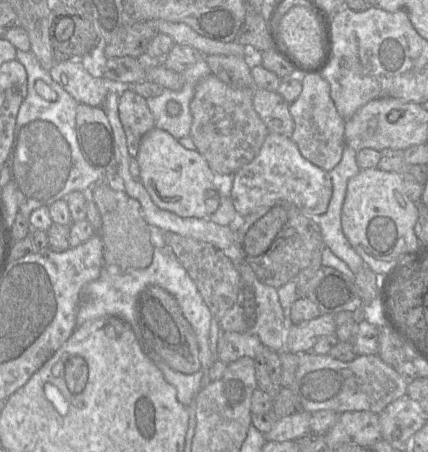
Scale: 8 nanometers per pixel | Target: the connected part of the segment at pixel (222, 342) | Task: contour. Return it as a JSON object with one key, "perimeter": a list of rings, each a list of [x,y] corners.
{"perimeter":[[[231,331],[223,332],[217,342],[218,357],[226,364],[242,357],[254,359],[263,348],[258,336]]]}

